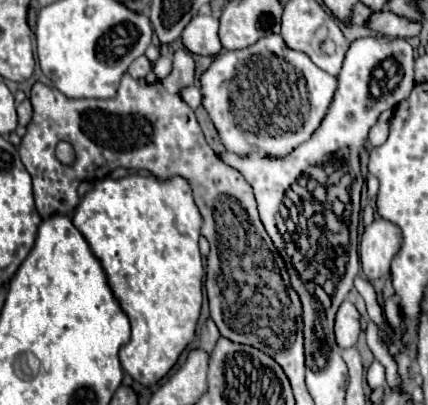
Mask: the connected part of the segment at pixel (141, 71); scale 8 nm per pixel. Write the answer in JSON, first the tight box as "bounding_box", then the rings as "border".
{"bounding_box":[128,57,152,79],"border":[[[138,57],[130,67],[128,67],[128,73],[134,77],[134,79],[144,79],[148,73],[150,73],[152,65],[146,57]]]}

